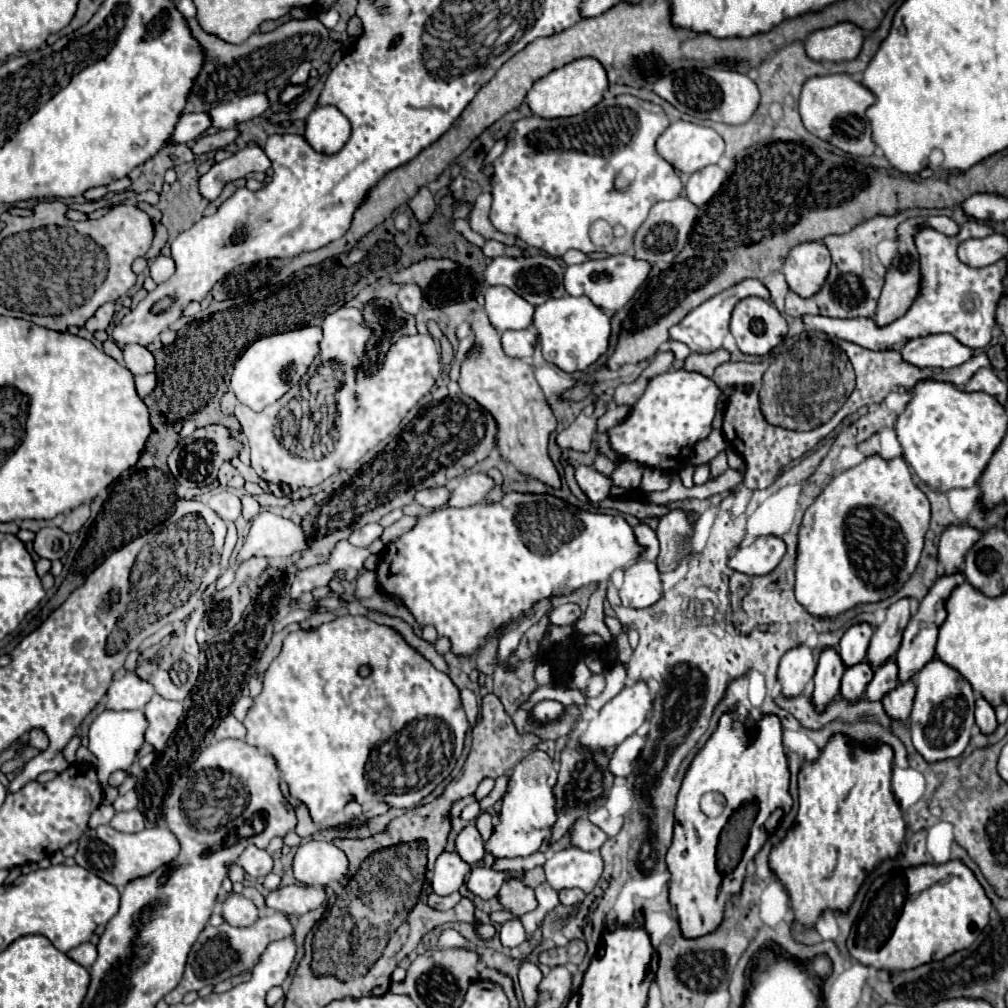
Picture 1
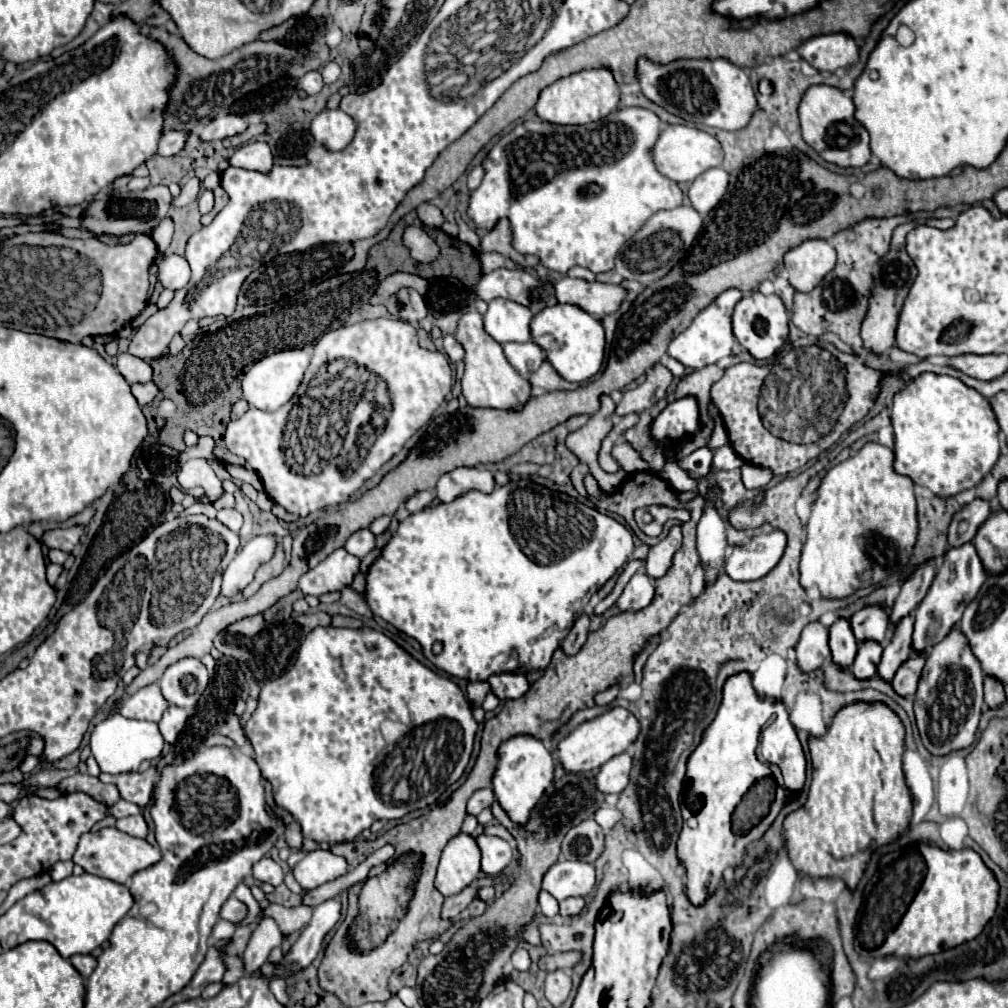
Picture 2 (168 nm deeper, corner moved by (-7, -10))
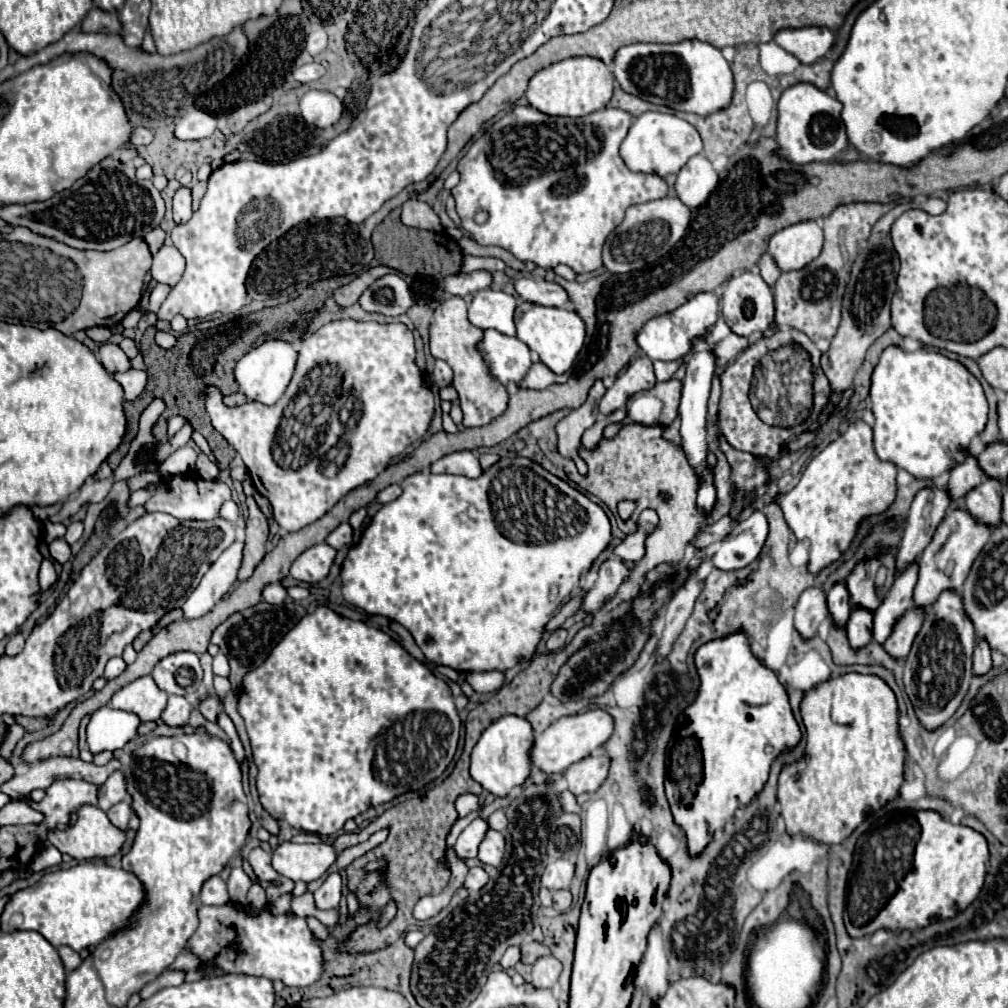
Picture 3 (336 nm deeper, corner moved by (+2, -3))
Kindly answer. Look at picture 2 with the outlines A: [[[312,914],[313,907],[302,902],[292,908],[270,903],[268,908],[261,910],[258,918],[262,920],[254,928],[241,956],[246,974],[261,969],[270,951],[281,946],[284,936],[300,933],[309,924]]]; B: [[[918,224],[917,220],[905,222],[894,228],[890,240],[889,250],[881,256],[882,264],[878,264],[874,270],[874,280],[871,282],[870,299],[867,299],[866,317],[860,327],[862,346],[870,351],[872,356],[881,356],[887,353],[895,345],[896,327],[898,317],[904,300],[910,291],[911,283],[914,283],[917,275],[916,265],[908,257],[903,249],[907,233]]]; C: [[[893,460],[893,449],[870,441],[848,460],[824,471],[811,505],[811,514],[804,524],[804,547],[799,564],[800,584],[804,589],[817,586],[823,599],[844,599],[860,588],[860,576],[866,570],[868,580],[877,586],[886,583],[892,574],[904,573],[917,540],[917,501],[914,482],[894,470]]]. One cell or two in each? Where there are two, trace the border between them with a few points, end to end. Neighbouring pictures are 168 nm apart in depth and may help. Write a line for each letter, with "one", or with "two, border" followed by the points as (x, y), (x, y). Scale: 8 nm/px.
A: two, border (262, 918), (268, 915), (284, 935)
B: one
C: one

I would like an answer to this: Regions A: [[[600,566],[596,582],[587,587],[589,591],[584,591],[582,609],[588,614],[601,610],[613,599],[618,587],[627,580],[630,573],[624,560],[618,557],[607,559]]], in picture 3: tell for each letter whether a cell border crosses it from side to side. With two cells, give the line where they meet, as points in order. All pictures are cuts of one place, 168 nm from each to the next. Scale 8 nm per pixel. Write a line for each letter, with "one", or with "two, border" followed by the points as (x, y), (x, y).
A: one

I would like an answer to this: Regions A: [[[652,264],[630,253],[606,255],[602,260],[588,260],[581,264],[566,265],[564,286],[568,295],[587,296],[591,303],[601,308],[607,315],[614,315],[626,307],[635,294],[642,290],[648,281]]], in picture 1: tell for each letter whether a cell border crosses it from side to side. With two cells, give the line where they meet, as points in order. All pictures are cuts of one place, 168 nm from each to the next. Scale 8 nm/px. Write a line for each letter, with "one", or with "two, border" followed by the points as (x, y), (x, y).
A: one

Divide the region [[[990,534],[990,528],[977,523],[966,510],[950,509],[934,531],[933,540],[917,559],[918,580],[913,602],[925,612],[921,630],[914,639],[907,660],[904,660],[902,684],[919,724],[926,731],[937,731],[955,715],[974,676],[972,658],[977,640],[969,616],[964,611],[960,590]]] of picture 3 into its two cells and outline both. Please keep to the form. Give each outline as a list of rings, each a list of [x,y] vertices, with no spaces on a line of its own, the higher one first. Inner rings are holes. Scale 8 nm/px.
[[[962,508],[948,510],[937,531],[934,531],[933,540],[930,540],[929,546],[917,559],[918,580],[913,591],[914,604],[926,611],[931,608],[934,600],[937,600],[942,592],[960,592],[974,560],[984,549],[990,534],[990,528],[985,524],[977,523],[966,510]]]
[[[942,592],[931,608],[924,612],[921,630],[914,639],[907,660],[904,660],[903,691],[915,709],[919,724],[926,731],[937,731],[961,707],[974,676],[972,658],[976,642],[960,592]]]

